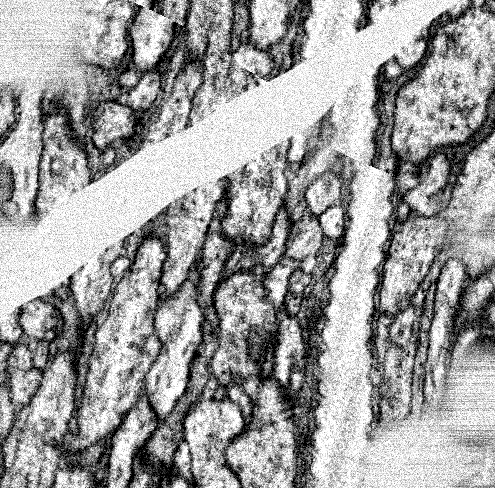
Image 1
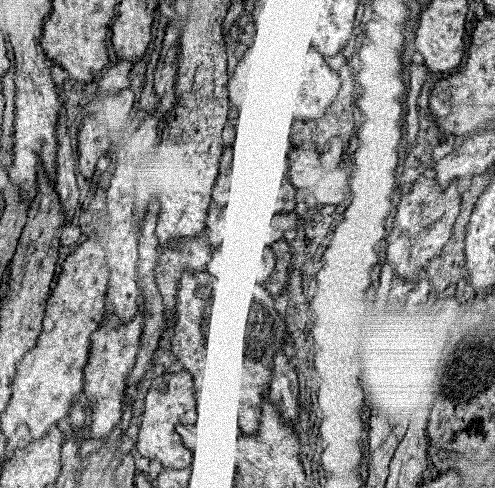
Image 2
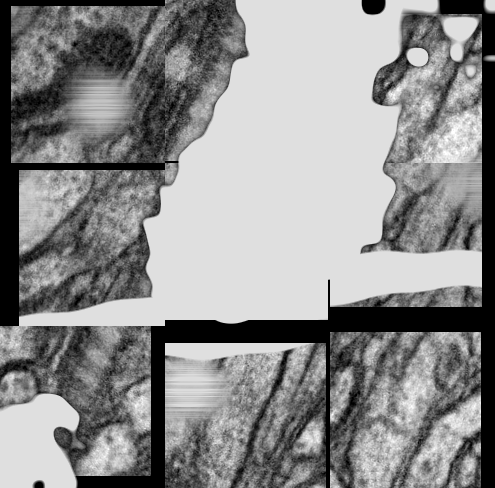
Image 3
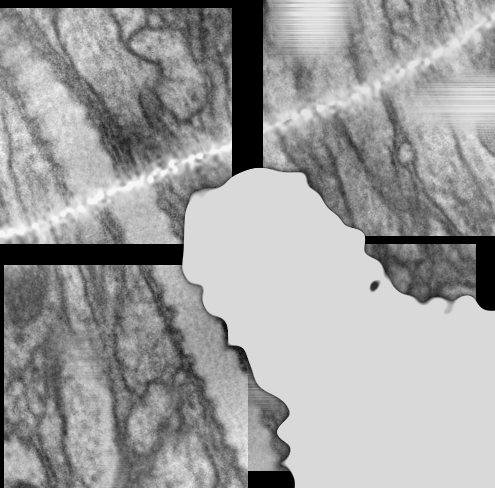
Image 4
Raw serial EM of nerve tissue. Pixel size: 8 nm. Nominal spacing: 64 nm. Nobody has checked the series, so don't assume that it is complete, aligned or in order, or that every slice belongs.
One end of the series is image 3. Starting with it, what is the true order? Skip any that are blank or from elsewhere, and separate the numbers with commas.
3, 2, 4, 1

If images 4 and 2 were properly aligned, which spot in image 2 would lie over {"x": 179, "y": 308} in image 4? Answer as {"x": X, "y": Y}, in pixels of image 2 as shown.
{"x": 370, "y": 245}

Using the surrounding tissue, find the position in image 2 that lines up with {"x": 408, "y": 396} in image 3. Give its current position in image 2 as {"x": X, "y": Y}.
{"x": 26, "y": 167}

